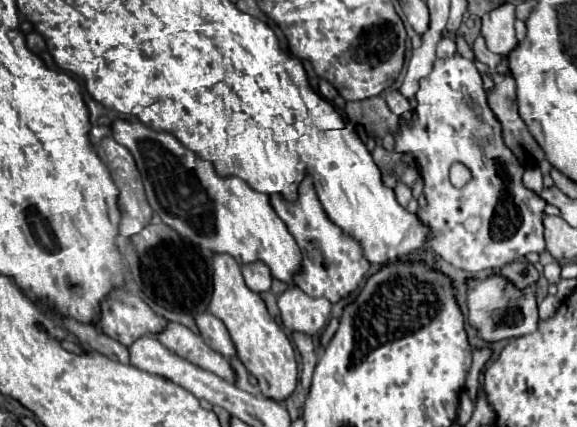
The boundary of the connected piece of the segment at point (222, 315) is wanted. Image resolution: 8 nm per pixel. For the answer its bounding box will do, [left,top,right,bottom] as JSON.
[209,255,297,401]

